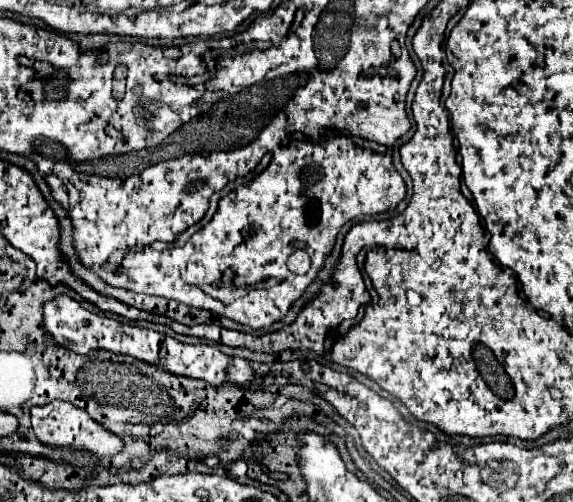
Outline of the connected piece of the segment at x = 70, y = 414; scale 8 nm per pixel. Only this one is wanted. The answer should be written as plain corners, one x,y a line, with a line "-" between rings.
52,401
44,407
32,407
30,421
32,421
32,429
36,433
36,439
50,447
80,449
80,451
88,451
88,453
96,455
98,459
114,457
124,447
124,441
116,433
112,433
108,427
94,421
84,409
80,409
68,401

